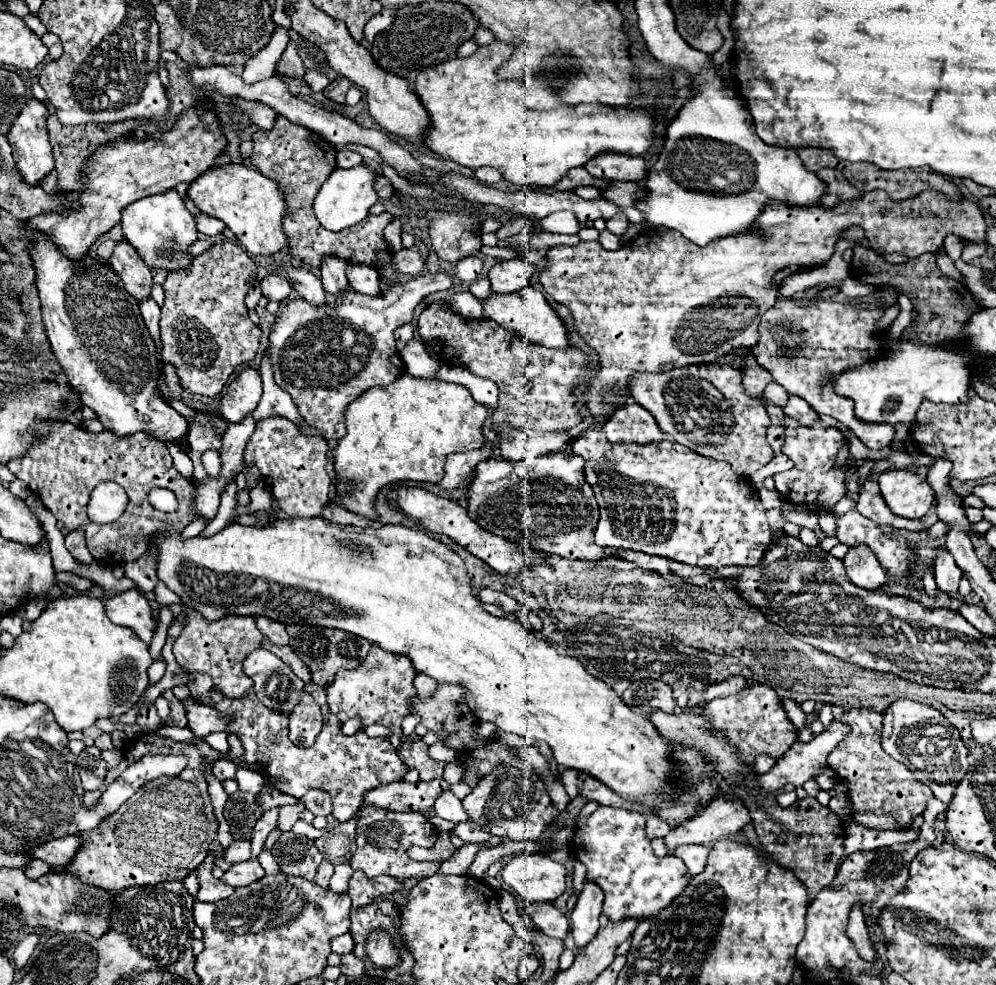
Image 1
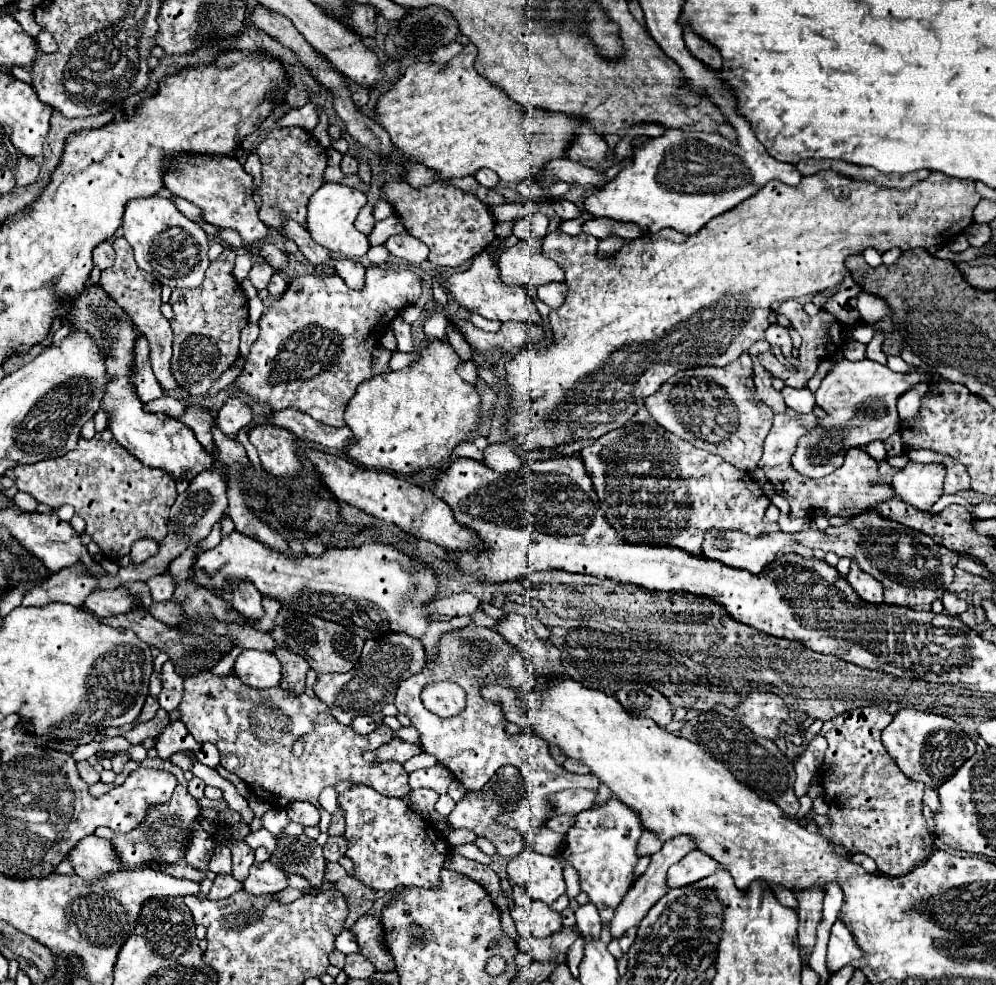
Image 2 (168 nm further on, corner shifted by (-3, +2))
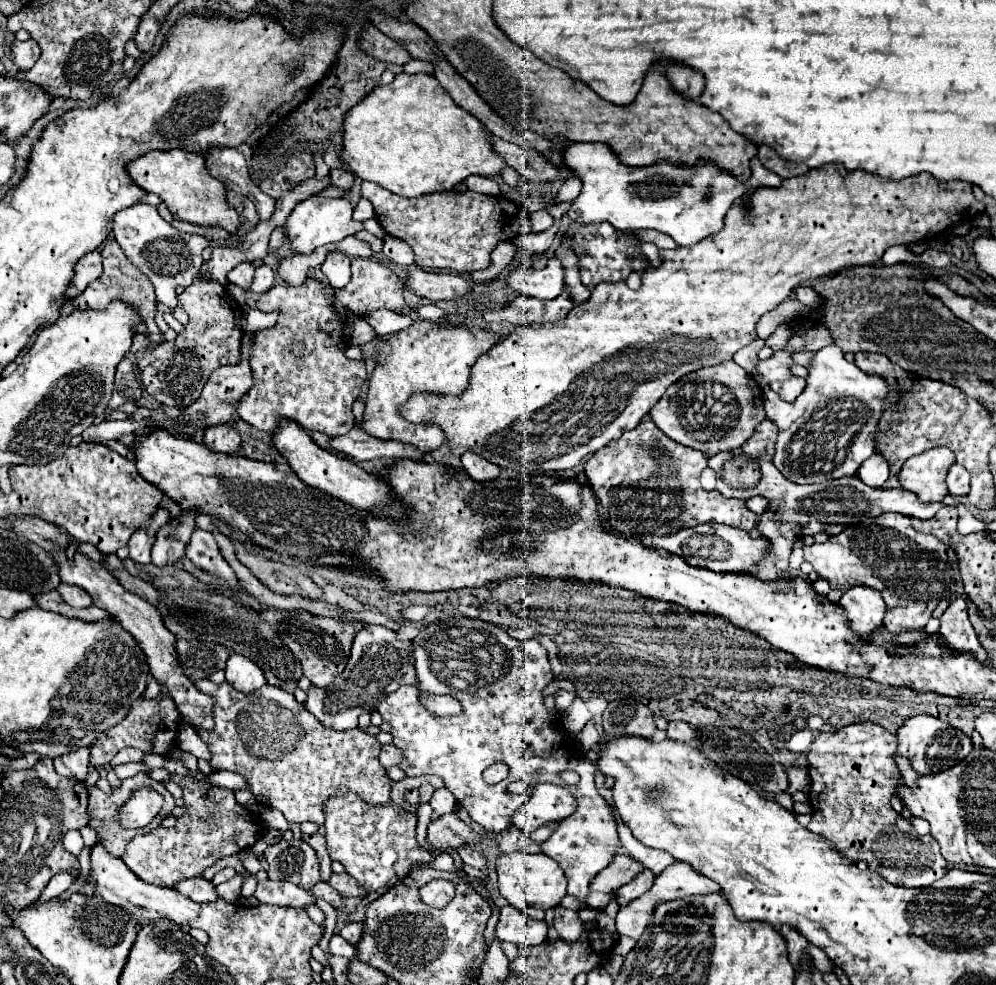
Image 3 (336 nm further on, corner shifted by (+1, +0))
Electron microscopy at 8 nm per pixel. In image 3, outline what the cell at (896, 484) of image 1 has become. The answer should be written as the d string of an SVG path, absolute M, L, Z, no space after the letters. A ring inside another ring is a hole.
M948 448L926 450L906 460L900 472L900 484L904 490L914 492L924 502L942 502L948 494L946 472L956 462Z

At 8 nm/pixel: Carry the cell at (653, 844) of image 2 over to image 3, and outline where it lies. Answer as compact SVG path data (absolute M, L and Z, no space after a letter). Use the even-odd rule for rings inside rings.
M618 854L602 872L598 872L598 876L592 880L590 888L598 890L598 892L614 894L620 886L628 884L642 870L644 870L644 866L640 862L632 860L626 854Z

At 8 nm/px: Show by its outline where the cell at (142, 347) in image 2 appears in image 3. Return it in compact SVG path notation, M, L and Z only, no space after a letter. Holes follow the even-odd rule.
M122 360L116 368L116 382L114 382L114 392L112 392L112 400L108 402L106 414L114 412L118 406L126 404L126 402L136 402L140 400L142 388L140 388L140 380L138 380L138 372L136 366L130 360Z

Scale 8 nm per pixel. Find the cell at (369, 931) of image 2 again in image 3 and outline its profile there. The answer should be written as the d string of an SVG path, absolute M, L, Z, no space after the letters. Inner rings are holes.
M348 922L342 930L340 930L340 936L344 940L348 940L350 944L356 944L362 936L362 922Z

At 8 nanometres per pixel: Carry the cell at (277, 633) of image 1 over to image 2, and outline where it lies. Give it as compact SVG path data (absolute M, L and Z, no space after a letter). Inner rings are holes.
M252 584L234 586L232 606L250 620L262 620L266 616L262 606L262 594L258 594L258 590L254 590Z

